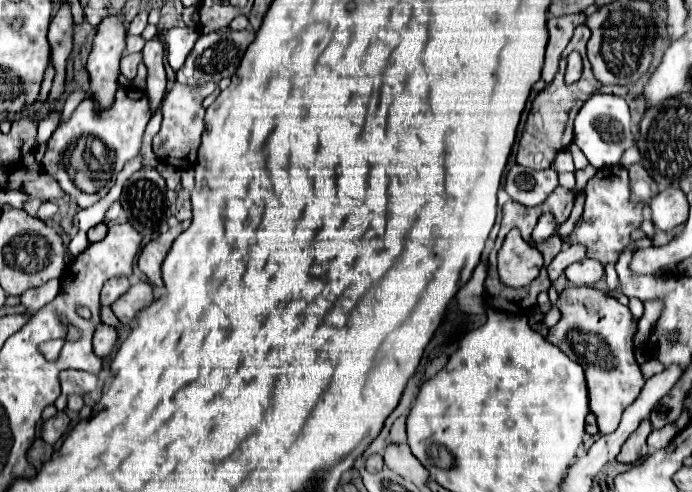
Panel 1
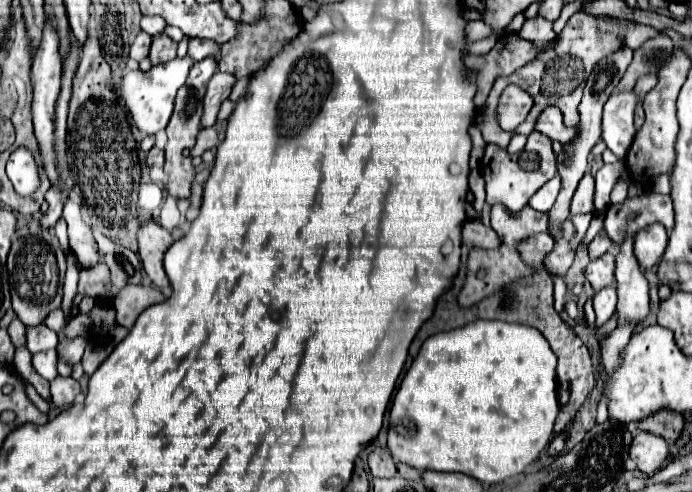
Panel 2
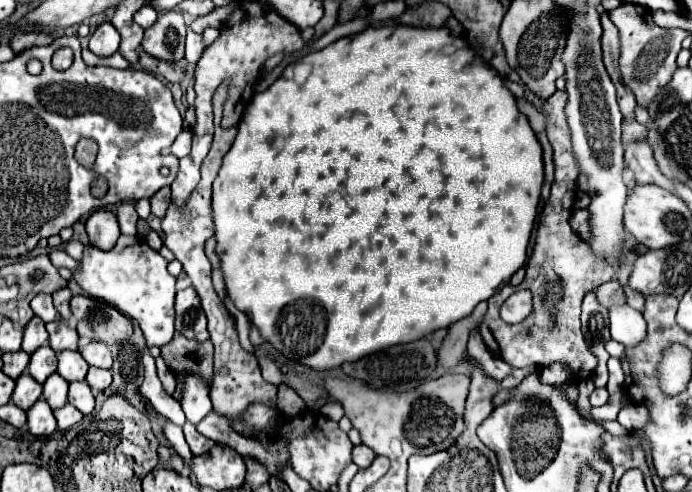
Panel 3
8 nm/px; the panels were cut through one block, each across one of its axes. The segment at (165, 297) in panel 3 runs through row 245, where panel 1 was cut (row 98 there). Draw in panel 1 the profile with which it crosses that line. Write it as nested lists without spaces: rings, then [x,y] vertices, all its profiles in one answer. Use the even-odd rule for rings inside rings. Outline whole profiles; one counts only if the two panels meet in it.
[[[118,88],[112,108],[104,112],[96,112],[96,106],[90,98],[82,100],[72,118],[58,126],[48,140],[48,148],[42,158],[44,172],[50,174],[66,194],[74,196],[78,206],[88,208],[96,204],[114,186],[124,164],[138,156],[142,134],[150,116],[148,96],[138,88]]]

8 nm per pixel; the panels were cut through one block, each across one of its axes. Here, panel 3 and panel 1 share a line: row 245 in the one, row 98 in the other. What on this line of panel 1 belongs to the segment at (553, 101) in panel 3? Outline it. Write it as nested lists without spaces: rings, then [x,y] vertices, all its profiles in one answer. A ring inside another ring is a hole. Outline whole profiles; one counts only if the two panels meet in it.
[[[578,26],[578,30],[574,32],[570,44],[566,46],[566,50],[562,52],[560,56],[560,68],[554,76],[554,80],[546,86],[546,90],[542,90],[534,102],[532,102],[532,110],[528,114],[528,120],[526,120],[526,126],[524,126],[524,132],[522,132],[522,138],[520,138],[520,146],[518,146],[518,154],[516,154],[516,160],[520,166],[526,166],[526,168],[532,168],[532,170],[544,170],[544,168],[550,168],[554,156],[558,154],[558,150],[564,150],[566,146],[572,144],[572,124],[574,124],[574,118],[578,114],[578,110],[582,108],[582,102],[586,102],[594,90],[598,90],[602,84],[594,78],[592,74],[592,68],[590,68],[590,62],[586,60],[586,42],[590,38],[590,30],[586,26]],[[570,52],[580,52],[582,58],[584,58],[584,72],[582,72],[582,78],[570,86],[564,84],[564,66],[566,66],[566,56]]]

